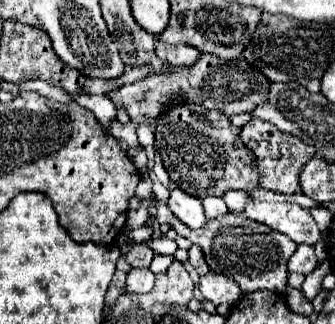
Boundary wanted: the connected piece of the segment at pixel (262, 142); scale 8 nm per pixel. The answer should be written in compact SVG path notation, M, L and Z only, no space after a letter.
M251 118L239 132L239 140L253 152L257 168L259 168L259 186L269 190L269 192L279 192L279 194L295 194L299 192L297 186L297 176L301 168L315 156L315 148L299 140L297 136L283 134L279 128L275 128L269 122L263 122L259 118Z

